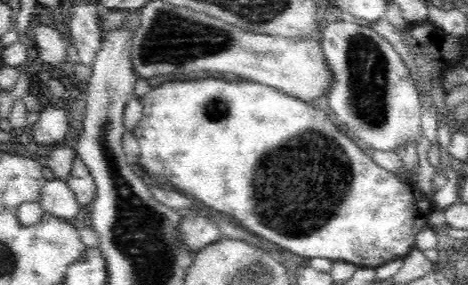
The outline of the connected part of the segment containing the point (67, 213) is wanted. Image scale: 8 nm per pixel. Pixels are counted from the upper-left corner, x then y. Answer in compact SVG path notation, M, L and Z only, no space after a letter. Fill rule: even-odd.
M59 179L47 180L43 184L39 204L43 210L60 220L74 218L81 210L69 185Z

